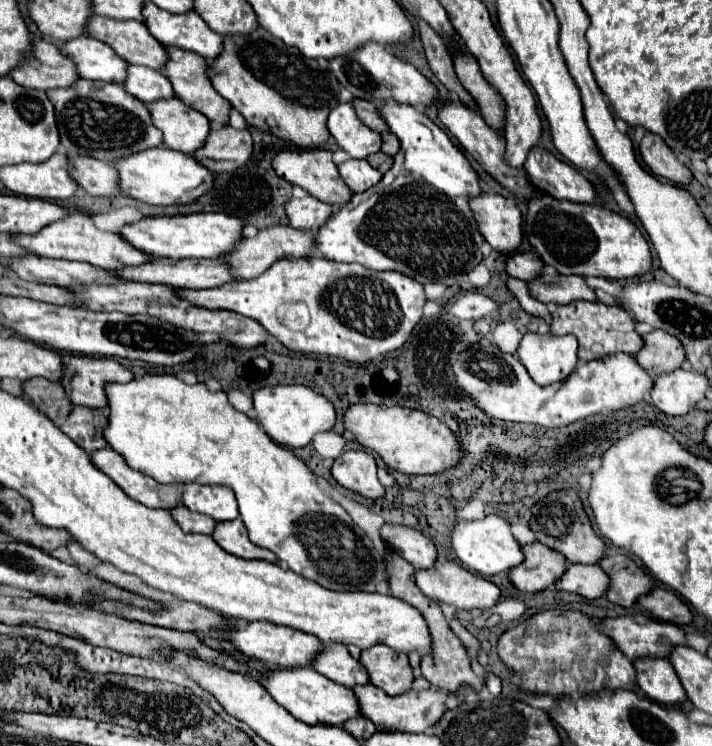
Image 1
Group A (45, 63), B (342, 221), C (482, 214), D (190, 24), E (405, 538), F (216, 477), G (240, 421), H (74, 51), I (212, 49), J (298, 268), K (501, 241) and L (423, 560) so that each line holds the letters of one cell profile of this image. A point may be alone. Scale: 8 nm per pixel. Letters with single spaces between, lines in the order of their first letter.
A
B
C K
D I
E L
F G
H
J

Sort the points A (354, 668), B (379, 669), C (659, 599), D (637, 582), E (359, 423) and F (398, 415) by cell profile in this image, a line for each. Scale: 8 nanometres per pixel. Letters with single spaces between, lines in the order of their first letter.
A
B
C
D
E F

